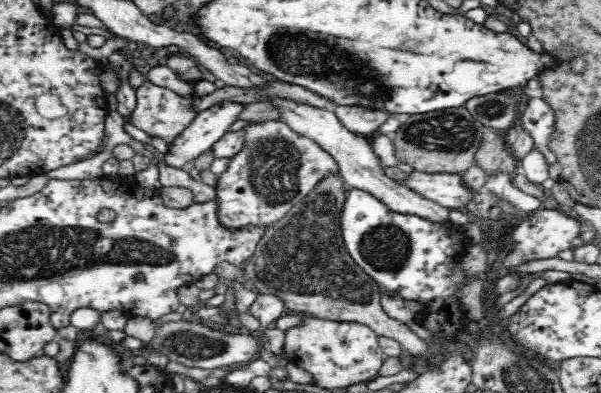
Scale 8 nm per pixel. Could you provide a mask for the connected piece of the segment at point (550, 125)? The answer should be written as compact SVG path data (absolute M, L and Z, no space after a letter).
M543 97L528 99L522 117L517 122L518 127L534 140L532 149L542 153L548 165L557 162L556 155L550 153L548 148L548 139L554 131L554 123L554 112Z

